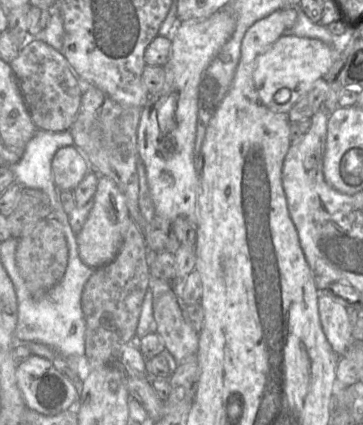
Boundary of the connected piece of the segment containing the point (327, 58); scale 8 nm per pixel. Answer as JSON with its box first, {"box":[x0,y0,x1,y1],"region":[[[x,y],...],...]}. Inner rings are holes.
{"box":[253,33,338,114],"region":[[[285,33],[256,62],[253,79],[260,101],[276,113],[288,114],[314,82],[328,73],[337,58],[338,52],[318,39]]]}

